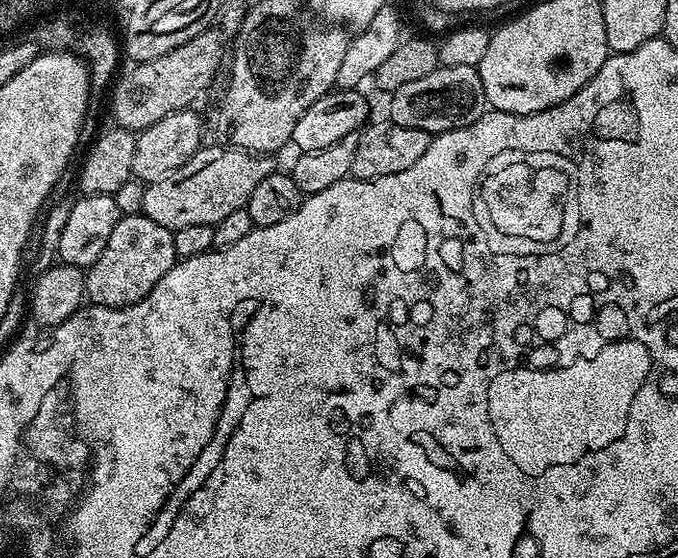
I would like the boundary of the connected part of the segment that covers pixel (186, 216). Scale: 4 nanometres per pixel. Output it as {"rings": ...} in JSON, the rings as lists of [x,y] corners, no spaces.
{"rings":[[[201,146],[186,166],[178,166],[174,174],[166,174],[166,178],[147,185],[142,198],[142,215],[150,218],[150,222],[158,222],[158,226],[175,230],[182,226],[215,226],[226,214],[234,214],[234,210],[245,207],[258,182],[274,171],[273,157],[227,147]]]}

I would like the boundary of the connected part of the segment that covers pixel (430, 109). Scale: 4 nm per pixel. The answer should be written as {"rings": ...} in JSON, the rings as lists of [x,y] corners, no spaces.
{"rings":[[[443,66],[436,68],[434,74],[418,78],[418,82],[406,82],[398,91],[391,93],[388,104],[387,119],[398,126],[414,126],[426,130],[429,134],[449,132],[462,126],[478,122],[490,105],[486,90],[482,90],[482,78],[479,71],[470,66]]]}

